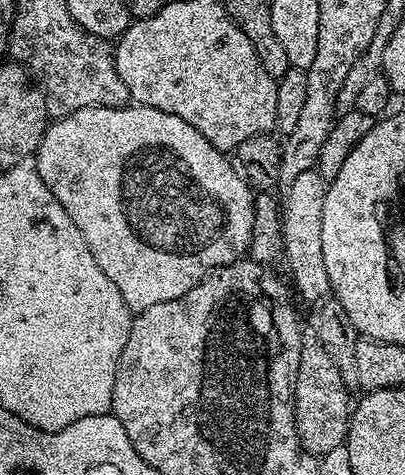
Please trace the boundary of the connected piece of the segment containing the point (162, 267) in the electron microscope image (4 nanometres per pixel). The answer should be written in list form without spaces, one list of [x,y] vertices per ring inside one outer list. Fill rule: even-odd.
[[[126,105],[124,107],[84,107],[62,119],[53,119],[46,127],[41,143],[37,147],[35,162],[39,177],[51,189],[55,201],[67,209],[67,217],[79,225],[79,233],[83,233],[83,241],[87,241],[87,249],[91,249],[91,257],[99,264],[99,269],[111,277],[115,289],[123,293],[123,301],[127,301],[129,310],[140,313],[151,309],[151,305],[163,305],[176,299],[182,299],[195,284],[200,283],[209,272],[216,267],[225,267],[228,263],[236,263],[249,250],[251,233],[253,232],[253,200],[254,188],[245,182],[240,170],[231,162],[230,156],[219,150],[195,125],[187,125],[183,117],[175,117],[171,113],[163,113],[159,109]]]

